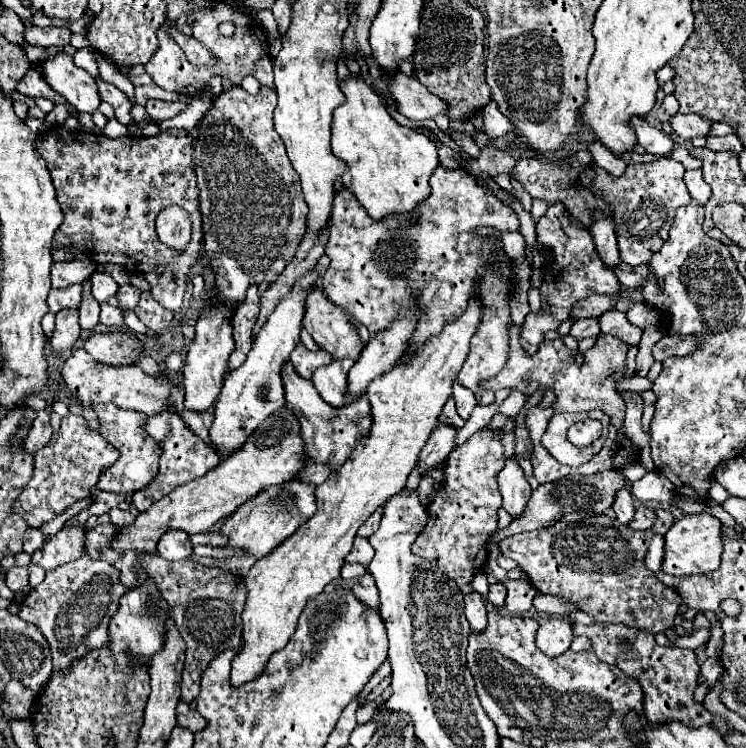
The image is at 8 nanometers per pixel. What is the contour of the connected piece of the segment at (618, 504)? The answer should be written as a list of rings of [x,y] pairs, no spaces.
[[[618,492],[618,500],[614,500],[612,510],[616,512],[620,524],[628,524],[632,520],[632,494],[630,492]]]

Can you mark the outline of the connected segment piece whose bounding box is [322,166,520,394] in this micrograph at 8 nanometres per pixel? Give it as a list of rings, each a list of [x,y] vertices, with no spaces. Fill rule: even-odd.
[[[440,166],[440,168],[434,172],[434,176],[430,178],[430,186],[432,186],[430,198],[426,198],[426,200],[418,206],[418,216],[420,216],[418,222],[412,222],[414,216],[410,216],[410,220],[402,220],[402,222],[400,222],[400,220],[382,220],[382,222],[370,220],[370,216],[366,216],[366,212],[362,212],[362,206],[358,206],[358,200],[354,200],[354,198],[350,196],[350,192],[346,192],[346,190],[338,192],[336,198],[334,198],[334,206],[332,206],[330,240],[328,240],[328,244],[326,244],[326,254],[330,256],[330,266],[328,266],[328,270],[324,272],[324,276],[322,276],[322,286],[324,286],[326,296],[328,296],[336,306],[344,308],[356,322],[364,324],[364,326],[370,330],[370,334],[380,332],[382,328],[386,328],[386,326],[394,320],[394,316],[398,316],[398,312],[400,312],[402,308],[412,308],[412,306],[418,304],[420,310],[422,310],[422,314],[420,314],[418,326],[416,326],[416,330],[414,330],[414,334],[412,334],[412,338],[410,338],[410,346],[412,346],[412,348],[418,348],[424,340],[428,340],[430,336],[436,336],[438,332],[442,332],[442,324],[456,320],[456,316],[460,316],[460,314],[466,310],[470,292],[472,292],[472,290],[478,290],[480,296],[484,296],[484,318],[482,318],[482,324],[480,324],[478,332],[472,336],[472,346],[470,346],[468,358],[466,358],[466,362],[464,362],[464,366],[462,366],[462,370],[460,370],[460,374],[458,374],[458,378],[456,378],[458,384],[462,384],[462,386],[466,386],[466,388],[470,388],[472,392],[478,394],[478,392],[480,392],[478,382],[484,380],[484,378],[496,376],[496,372],[500,372],[500,368],[506,364],[506,356],[508,356],[508,326],[510,326],[510,308],[508,308],[508,300],[510,300],[510,294],[512,294],[512,268],[510,268],[510,258],[506,258],[506,256],[504,256],[500,262],[494,262],[496,250],[500,248],[500,240],[498,240],[498,238],[494,238],[494,236],[482,238],[482,236],[476,236],[472,230],[474,230],[476,226],[492,226],[494,230],[502,230],[502,232],[504,232],[504,230],[518,230],[520,222],[518,222],[518,216],[514,214],[514,210],[512,210],[510,206],[502,204],[494,194],[490,194],[488,190],[484,190],[484,188],[478,184],[476,176],[472,176],[468,170],[462,170],[462,168],[458,168],[458,170],[446,170],[446,168]],[[484,260],[492,260],[492,262],[494,262],[492,268],[494,268],[496,272],[492,272],[490,268],[486,268],[486,266],[484,266]]]

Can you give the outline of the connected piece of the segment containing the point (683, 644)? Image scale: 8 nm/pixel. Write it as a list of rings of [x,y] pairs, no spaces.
[[[703,627],[696,629],[692,634],[685,636],[679,636],[676,633],[675,628],[666,630],[664,634],[674,646],[692,650],[704,646],[710,639],[710,630]]]

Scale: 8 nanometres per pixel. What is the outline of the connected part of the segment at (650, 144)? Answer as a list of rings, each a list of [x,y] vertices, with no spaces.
[[[634,120],[634,130],[638,136],[638,144],[642,144],[648,154],[668,156],[674,150],[674,142],[662,130],[650,126],[646,120]]]

